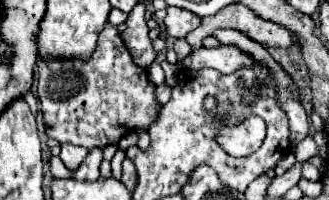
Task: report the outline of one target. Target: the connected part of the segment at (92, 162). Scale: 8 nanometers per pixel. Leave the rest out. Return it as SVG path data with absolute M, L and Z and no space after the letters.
M92 149L88 153L88 157L80 163L80 169L74 171L74 179L78 179L78 181L96 181L100 177L100 171L98 171L100 163L102 163L102 151Z

